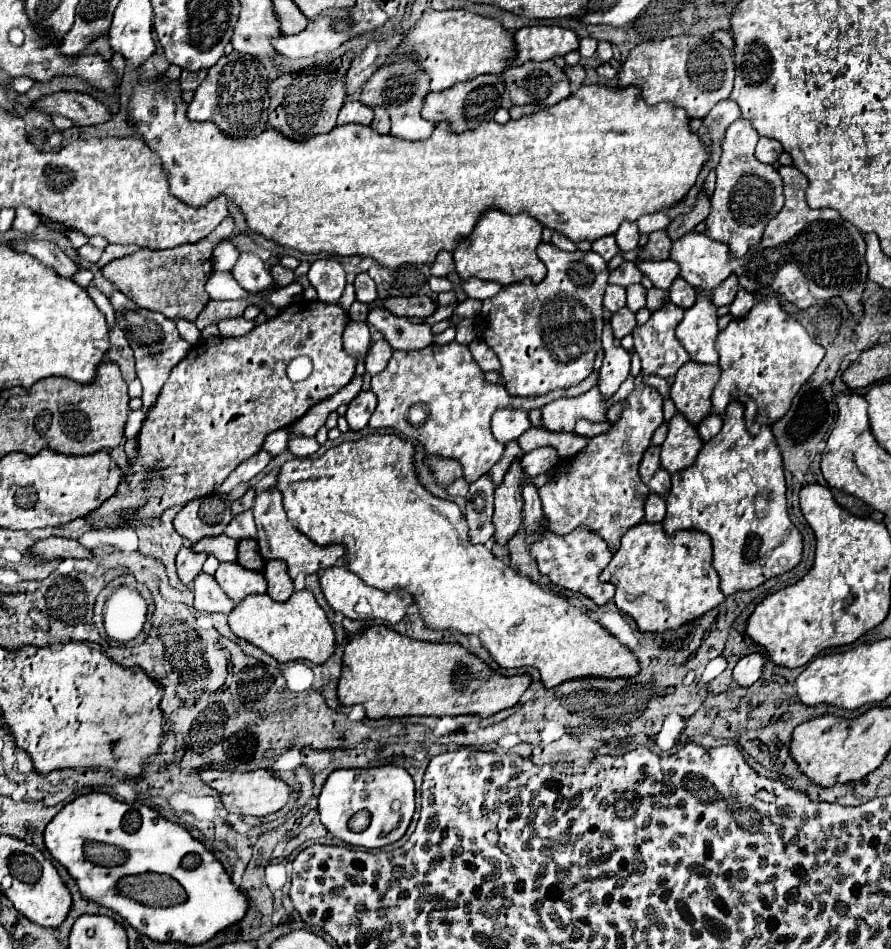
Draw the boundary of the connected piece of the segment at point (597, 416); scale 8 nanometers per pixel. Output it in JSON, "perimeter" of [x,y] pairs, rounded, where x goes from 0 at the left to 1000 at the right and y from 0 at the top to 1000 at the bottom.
{"perimeter":[[[671,406],[649,418],[631,418],[615,425],[608,431],[608,446],[615,454],[642,454],[651,442],[664,446],[682,444],[680,435],[685,431],[685,420],[680,420]]]}

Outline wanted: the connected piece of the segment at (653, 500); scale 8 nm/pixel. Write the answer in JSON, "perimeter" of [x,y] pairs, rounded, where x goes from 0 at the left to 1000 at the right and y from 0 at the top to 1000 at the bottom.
{"perimeter":[[[730,519],[725,530],[723,530],[723,549],[743,549],[745,547],[745,541],[747,541],[747,530],[741,522],[736,519]]]}

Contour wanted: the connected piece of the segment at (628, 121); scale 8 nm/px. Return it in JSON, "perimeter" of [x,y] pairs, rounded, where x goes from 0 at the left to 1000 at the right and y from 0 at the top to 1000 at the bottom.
{"perimeter":[[[175,81],[168,87],[153,85],[146,94],[146,104],[141,111],[141,119],[146,123],[146,130],[153,134],[159,149],[166,153],[166,157],[180,165],[182,178],[189,184],[189,199],[195,208],[200,208],[202,212],[207,212],[213,218],[227,218],[229,214],[238,212],[238,208],[245,208],[245,205],[258,208],[269,218],[278,241],[294,248],[296,252],[303,252],[321,262],[332,262],[339,267],[418,271],[429,281],[447,281],[451,277],[460,277],[460,279],[480,277],[480,279],[485,279],[485,275],[489,273],[494,262],[510,264],[514,260],[514,256],[521,254],[530,246],[532,233],[550,216],[557,216],[570,224],[595,224],[608,237],[617,239],[620,243],[633,246],[642,254],[653,254],[653,252],[667,254],[667,252],[691,246],[696,235],[703,231],[714,233],[716,229],[721,229],[725,224],[741,222],[745,218],[761,214],[772,203],[772,199],[779,195],[783,180],[788,178],[788,172],[792,170],[790,153],[786,151],[783,142],[772,136],[772,121],[763,113],[754,113],[752,109],[738,109],[734,113],[727,113],[714,92],[703,92],[700,96],[691,96],[689,92],[680,92],[680,90],[653,90],[637,104],[631,104],[629,109],[613,113],[599,121],[586,123],[584,128],[572,125],[566,132],[554,130],[554,128],[545,128],[536,136],[521,138],[521,140],[507,140],[507,138],[503,138],[503,130],[492,130],[489,138],[485,138],[485,142],[474,149],[453,149],[453,146],[440,144],[440,142],[426,142],[418,134],[409,134],[409,132],[382,132],[368,140],[352,142],[350,146],[346,146],[341,151],[332,151],[330,146],[319,146],[319,142],[314,142],[314,138],[310,138],[305,134],[299,134],[287,144],[258,144],[258,142],[251,142],[242,134],[242,130],[213,128],[209,123],[209,115],[211,115],[211,109],[204,104],[202,87],[200,85],[182,87],[182,81]]]}

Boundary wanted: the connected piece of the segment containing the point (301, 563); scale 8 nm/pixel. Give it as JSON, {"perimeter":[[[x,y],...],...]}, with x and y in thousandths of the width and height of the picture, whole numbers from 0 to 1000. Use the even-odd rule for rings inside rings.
{"perimeter":[[[310,513],[294,517],[292,522],[287,522],[285,528],[285,549],[287,549],[287,557],[290,557],[290,576],[296,589],[314,589],[323,595],[323,606],[330,610],[334,604],[348,606],[348,604],[357,604],[366,597],[373,597],[384,585],[386,585],[386,576],[384,574],[355,574],[352,570],[348,570],[341,562],[337,562],[332,555],[328,555],[328,551],[323,551],[321,538],[316,534],[316,522]]]}

